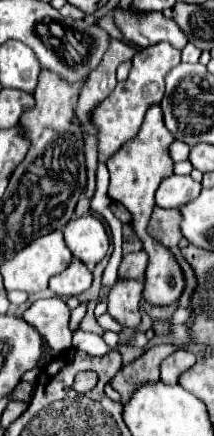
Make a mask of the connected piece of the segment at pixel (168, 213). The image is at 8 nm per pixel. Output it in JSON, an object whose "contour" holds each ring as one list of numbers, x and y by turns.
{"contour":[[154,207,152,219,150,219,150,235,156,237,166,247,176,247,178,241,182,239,180,223,182,223,182,215,178,209]]}

